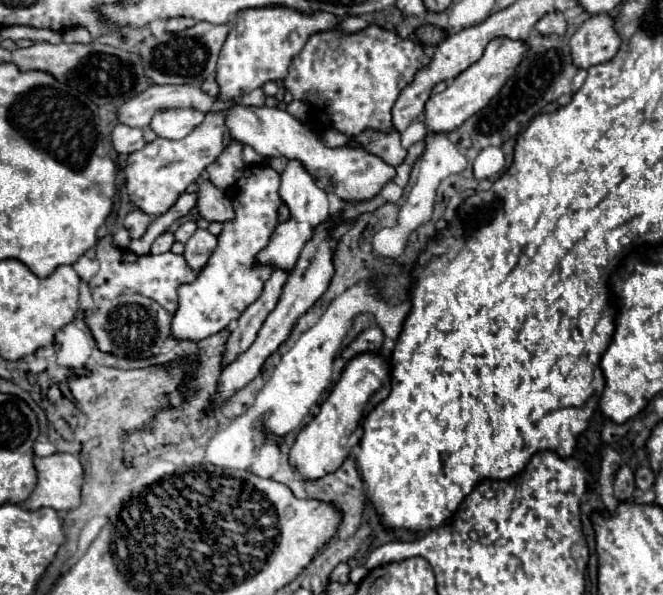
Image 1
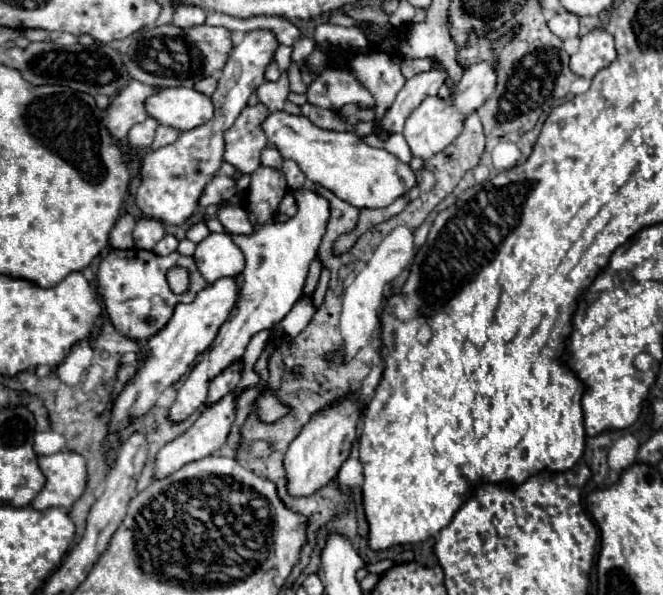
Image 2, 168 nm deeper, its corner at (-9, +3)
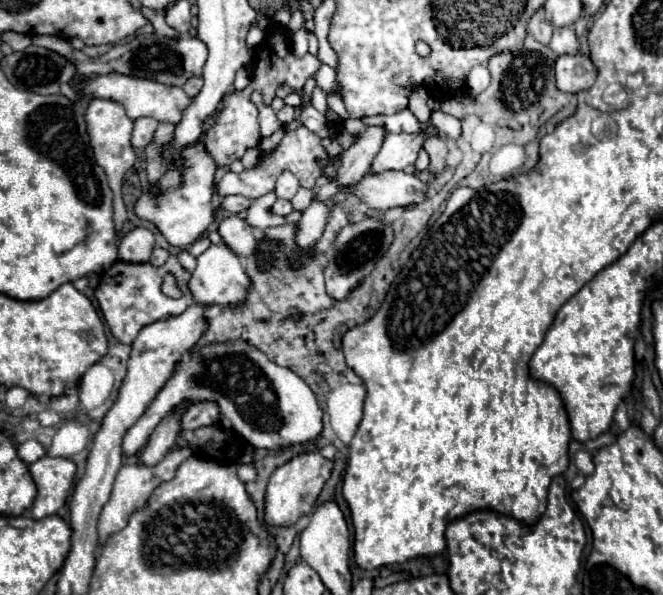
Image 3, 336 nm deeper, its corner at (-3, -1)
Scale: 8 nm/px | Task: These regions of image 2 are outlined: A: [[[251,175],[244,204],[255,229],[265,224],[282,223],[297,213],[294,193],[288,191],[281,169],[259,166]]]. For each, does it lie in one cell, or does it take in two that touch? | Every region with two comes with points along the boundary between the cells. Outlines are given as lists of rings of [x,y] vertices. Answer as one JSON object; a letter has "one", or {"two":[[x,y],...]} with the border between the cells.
{"A":{"two":[[288,191],[282,197],[277,207],[277,210],[286,217]]}}

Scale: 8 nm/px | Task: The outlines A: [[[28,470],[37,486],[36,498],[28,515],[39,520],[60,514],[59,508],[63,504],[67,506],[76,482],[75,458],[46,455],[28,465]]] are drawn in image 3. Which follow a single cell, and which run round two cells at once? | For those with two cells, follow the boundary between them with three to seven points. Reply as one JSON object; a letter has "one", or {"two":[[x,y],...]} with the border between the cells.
{"A":"one"}

